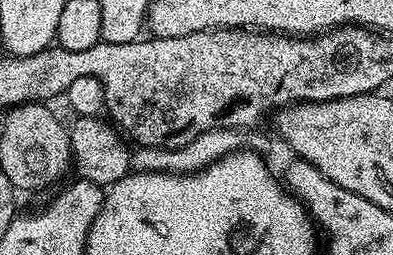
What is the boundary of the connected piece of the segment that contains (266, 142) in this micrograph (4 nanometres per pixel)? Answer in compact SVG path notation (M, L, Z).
M214 127L201 137L195 137L189 145L181 145L177 149L164 147L136 146L131 152L131 166L136 172L166 171L173 175L190 175L192 171L204 171L211 163L224 159L234 151L255 151L272 169L285 169L295 159L295 150L287 144L286 139L280 139L278 134L262 135L259 129L240 129L238 127Z

